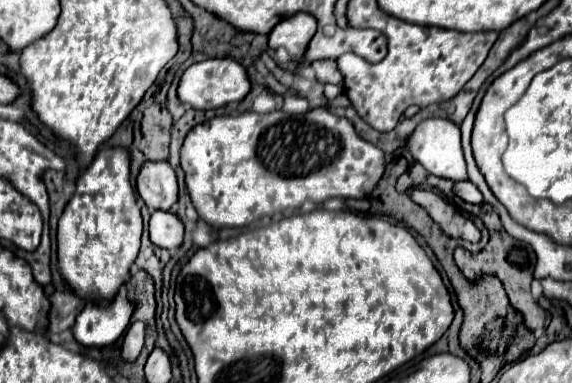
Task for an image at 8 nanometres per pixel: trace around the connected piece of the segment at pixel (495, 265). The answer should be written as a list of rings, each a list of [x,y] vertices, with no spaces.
[[[487,219],[487,231],[489,231],[489,243],[485,249],[481,249],[479,253],[469,253],[465,249],[457,249],[455,251],[455,263],[457,267],[463,271],[463,275],[467,279],[477,279],[483,273],[491,273],[495,277],[501,279],[511,305],[523,313],[525,325],[531,331],[537,331],[541,327],[545,327],[545,319],[547,319],[547,311],[543,307],[539,307],[539,303],[531,297],[531,279],[533,279],[533,269],[535,269],[535,253],[533,249],[523,243],[513,239],[511,235],[507,235],[507,231],[501,227],[499,219]]]

